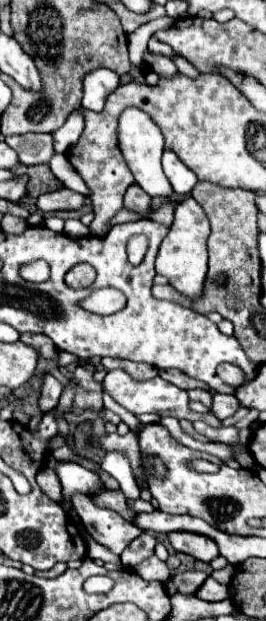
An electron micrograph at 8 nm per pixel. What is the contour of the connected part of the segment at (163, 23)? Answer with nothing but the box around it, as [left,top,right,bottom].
[129,16,175,65]

